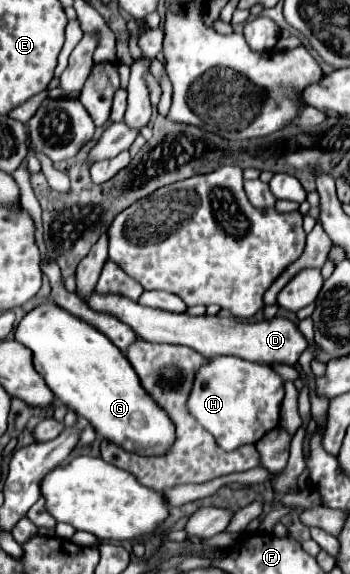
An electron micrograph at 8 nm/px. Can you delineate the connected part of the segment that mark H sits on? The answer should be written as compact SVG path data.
M215 356L207 366L197 370L189 408L197 422L213 434L223 450L235 450L245 444L255 444L279 424L283 396L283 380L271 366L237 356Z

